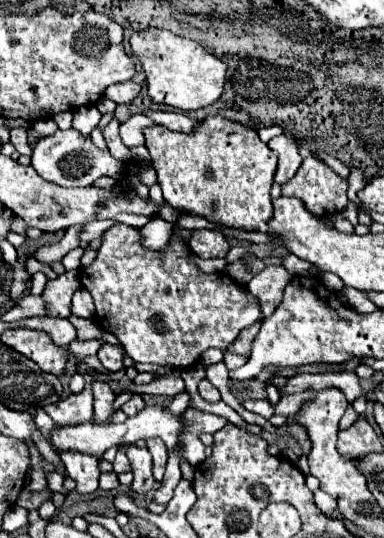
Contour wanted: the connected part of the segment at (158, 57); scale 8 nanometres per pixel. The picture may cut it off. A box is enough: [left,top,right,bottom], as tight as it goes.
[130,29,226,111]

